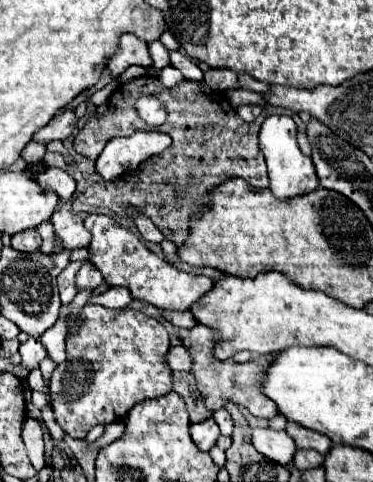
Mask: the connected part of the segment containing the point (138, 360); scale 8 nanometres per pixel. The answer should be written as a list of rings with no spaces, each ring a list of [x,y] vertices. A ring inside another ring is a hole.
[[[86,303],[78,317],[68,313],[66,327],[68,327],[66,335],[68,357],[54,369],[50,377],[50,393],[52,393],[54,417],[68,435],[84,439],[94,425],[110,425],[114,421],[120,421],[140,401],[158,399],[172,391],[172,371],[166,363],[170,337],[158,319],[148,317],[136,309],[108,309],[104,305]]]

